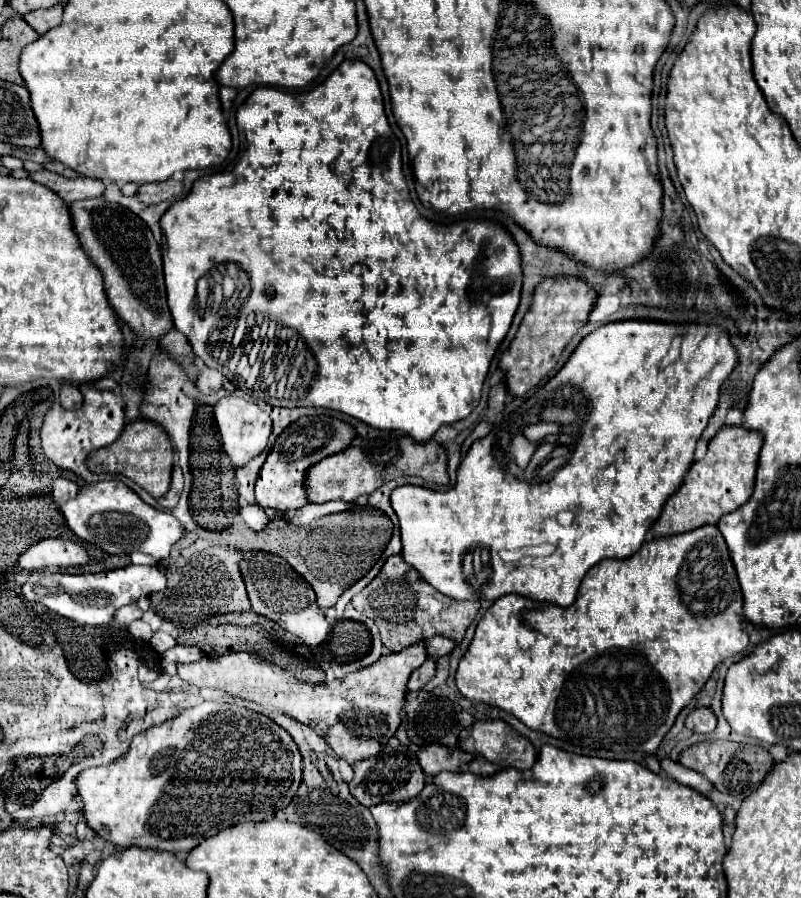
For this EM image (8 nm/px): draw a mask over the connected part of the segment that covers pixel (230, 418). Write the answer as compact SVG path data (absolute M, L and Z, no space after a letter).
M230 395L218 401L218 405L214 407L214 417L220 429L224 451L232 459L234 467L244 467L250 459L258 457L266 449L270 433L272 433L272 423L270 423L270 415L262 411L258 405Z

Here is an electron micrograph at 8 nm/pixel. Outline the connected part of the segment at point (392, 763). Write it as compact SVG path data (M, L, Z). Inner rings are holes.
M392 737L376 757L354 763L354 779L350 781L350 793L364 807L374 807L384 801L412 799L424 789L424 783L424 771L418 767L416 755L412 755L396 737Z

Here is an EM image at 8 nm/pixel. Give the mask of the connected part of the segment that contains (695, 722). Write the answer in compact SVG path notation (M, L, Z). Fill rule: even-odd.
M698 707L686 717L686 727L694 733L712 733L716 729L716 717L710 707Z

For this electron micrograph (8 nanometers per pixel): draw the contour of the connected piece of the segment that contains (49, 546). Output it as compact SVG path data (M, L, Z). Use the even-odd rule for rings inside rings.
M42 539L28 547L18 557L18 567L26 571L46 569L46 567L70 567L88 563L88 555L82 545L70 539Z

